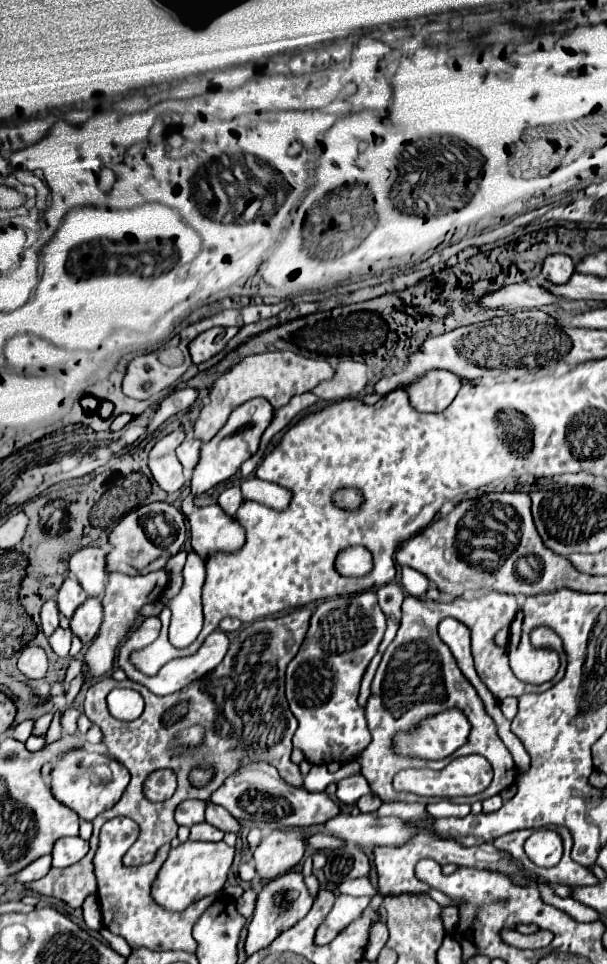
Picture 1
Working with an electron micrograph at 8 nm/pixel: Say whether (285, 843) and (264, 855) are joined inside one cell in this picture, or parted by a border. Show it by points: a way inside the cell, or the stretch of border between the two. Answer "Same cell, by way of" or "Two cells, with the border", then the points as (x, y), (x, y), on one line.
Same cell, by way of (275, 850)

